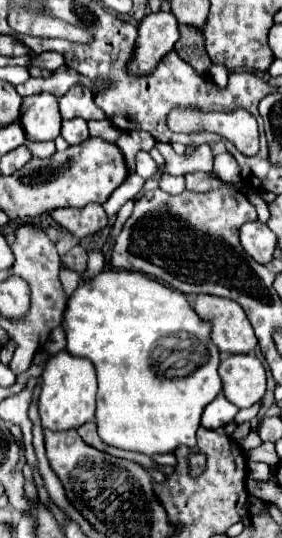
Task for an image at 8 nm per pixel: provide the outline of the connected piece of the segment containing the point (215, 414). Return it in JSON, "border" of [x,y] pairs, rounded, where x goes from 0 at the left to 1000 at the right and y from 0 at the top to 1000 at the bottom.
{"border":[[[777,732],[777,736],[720,762],[713,792],[720,792],[720,796],[741,796],[741,799],[777,799],[777,796],[805,792],[840,766],[848,766],[848,758],[833,758],[791,732]]]}

